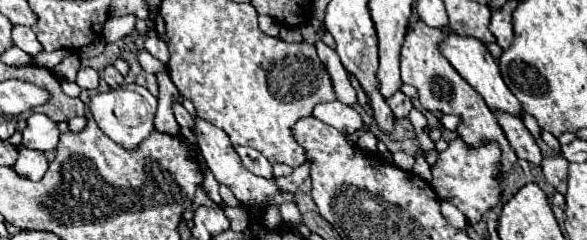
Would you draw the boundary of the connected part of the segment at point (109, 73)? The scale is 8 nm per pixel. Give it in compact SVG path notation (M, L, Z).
M107 66L105 70L103 70L103 80L111 86L111 88L119 88L125 80L123 80L123 76L113 68L113 66Z

